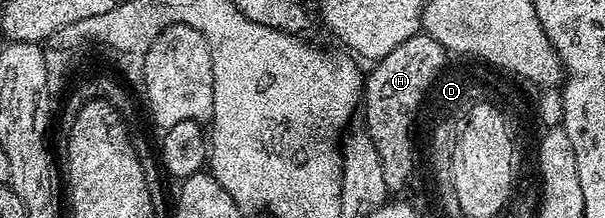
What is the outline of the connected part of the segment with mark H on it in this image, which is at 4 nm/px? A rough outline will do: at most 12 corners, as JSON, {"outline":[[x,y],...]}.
{"outline":[[424,38],[371,66],[362,117],[386,187],[411,164],[408,123],[441,63]]}

